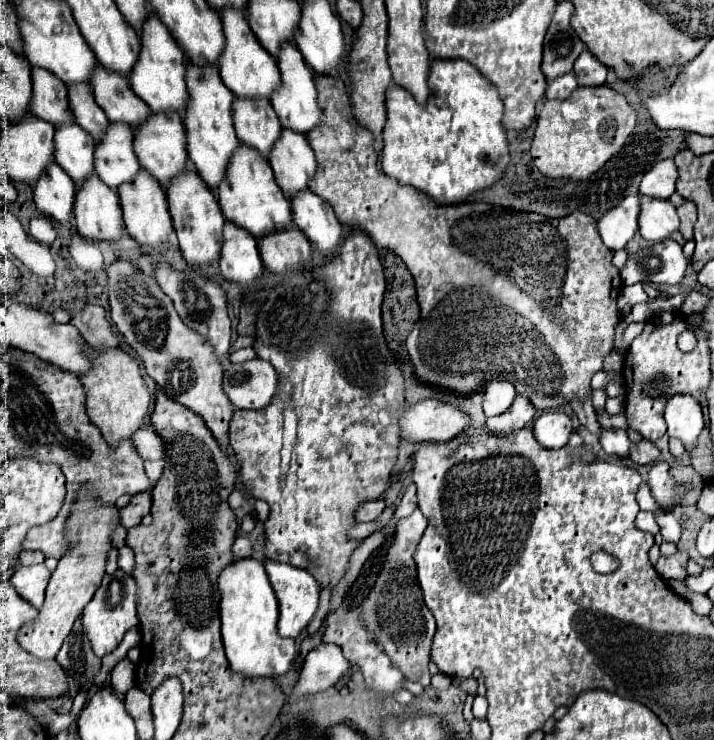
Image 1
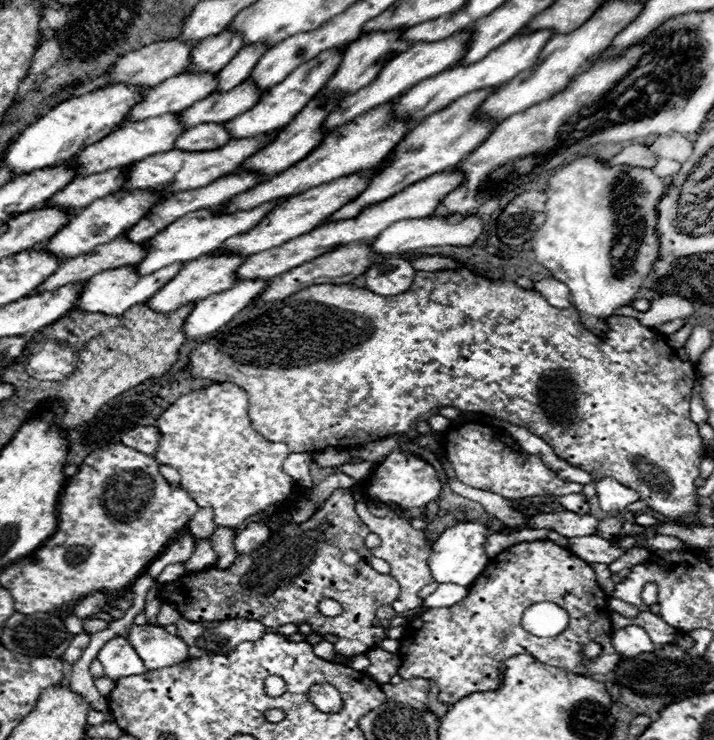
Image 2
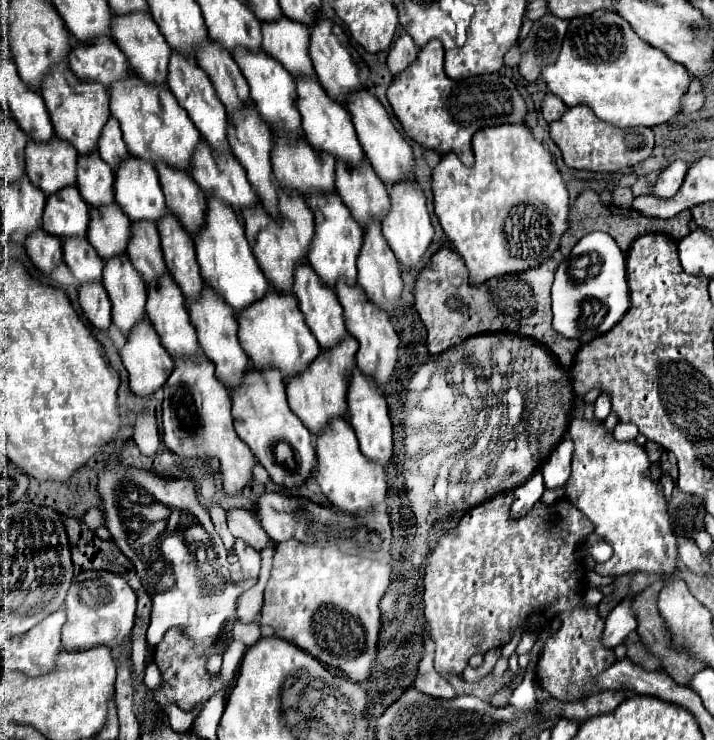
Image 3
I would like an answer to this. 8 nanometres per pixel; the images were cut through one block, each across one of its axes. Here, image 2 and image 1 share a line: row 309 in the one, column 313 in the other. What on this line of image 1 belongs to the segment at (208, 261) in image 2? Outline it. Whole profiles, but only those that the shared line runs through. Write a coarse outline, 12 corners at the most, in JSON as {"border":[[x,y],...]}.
{"border":[[284,130],[270,166],[284,196],[310,188],[318,162]]}

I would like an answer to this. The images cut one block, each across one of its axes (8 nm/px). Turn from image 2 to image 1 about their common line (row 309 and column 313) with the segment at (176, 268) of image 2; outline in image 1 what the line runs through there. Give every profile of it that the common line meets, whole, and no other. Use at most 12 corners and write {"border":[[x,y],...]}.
{"border":[[300,50],[280,54],[272,94],[282,128],[306,136],[322,122],[314,74]]}

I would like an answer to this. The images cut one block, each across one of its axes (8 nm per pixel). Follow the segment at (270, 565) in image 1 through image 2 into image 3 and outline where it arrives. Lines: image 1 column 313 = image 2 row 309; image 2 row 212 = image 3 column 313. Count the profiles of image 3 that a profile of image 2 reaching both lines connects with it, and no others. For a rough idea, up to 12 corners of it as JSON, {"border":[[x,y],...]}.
{"border":[[276,544],[260,624],[354,682],[390,566]]}

